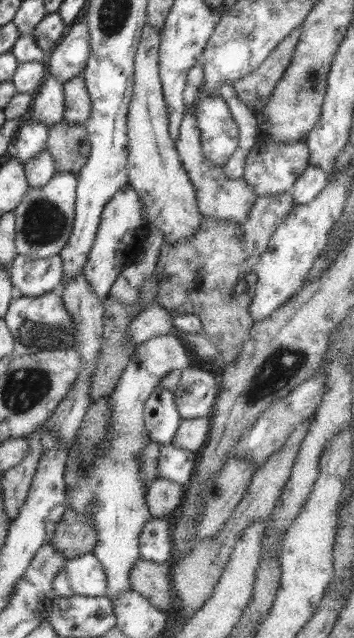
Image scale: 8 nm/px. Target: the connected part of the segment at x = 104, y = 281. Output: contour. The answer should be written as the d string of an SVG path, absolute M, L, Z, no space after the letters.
M129 183L115 193L103 208L93 247L89 250L86 264L82 269L89 281L89 286L93 288L95 296L101 302L109 295L109 291L121 271L137 263L138 257L141 255L142 245L151 225L146 219L143 209L144 203L141 201L141 197Z

